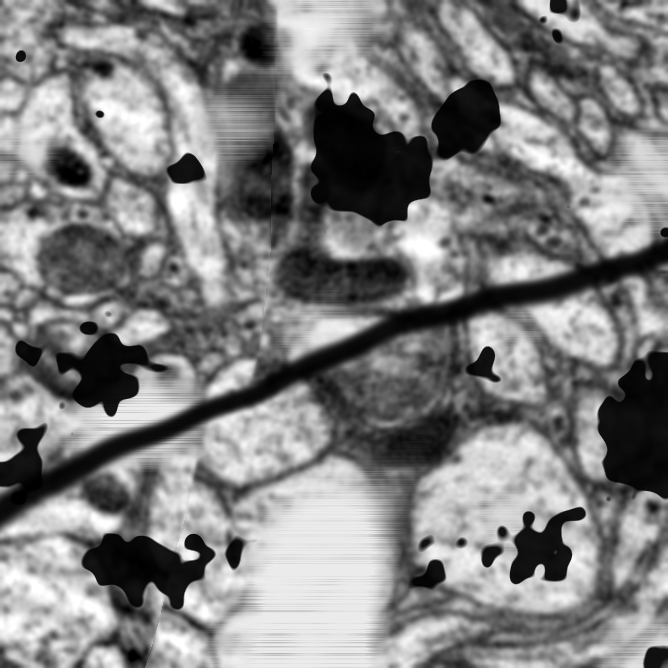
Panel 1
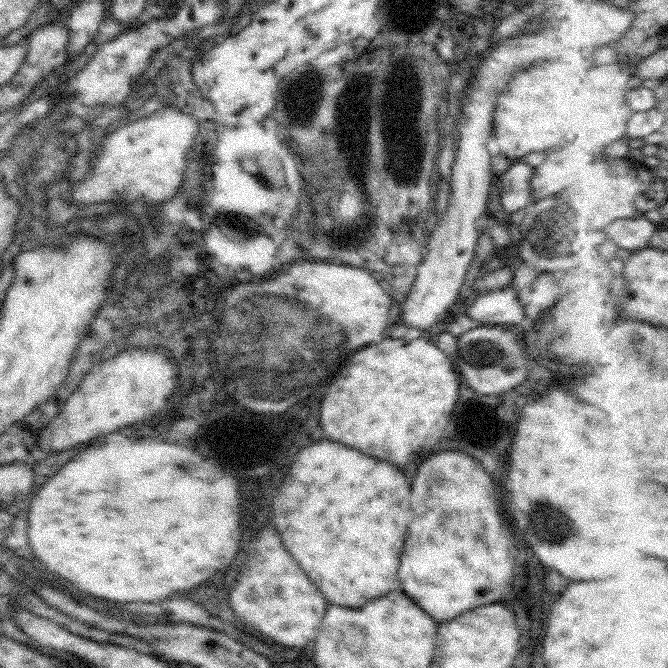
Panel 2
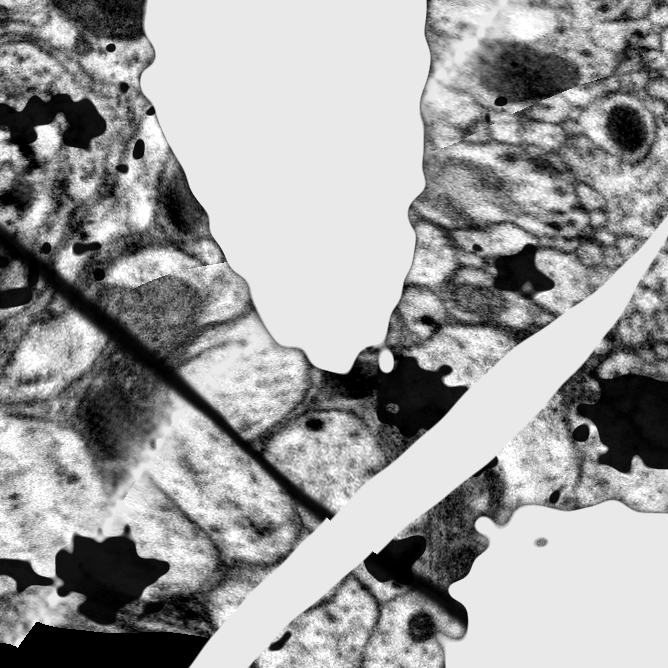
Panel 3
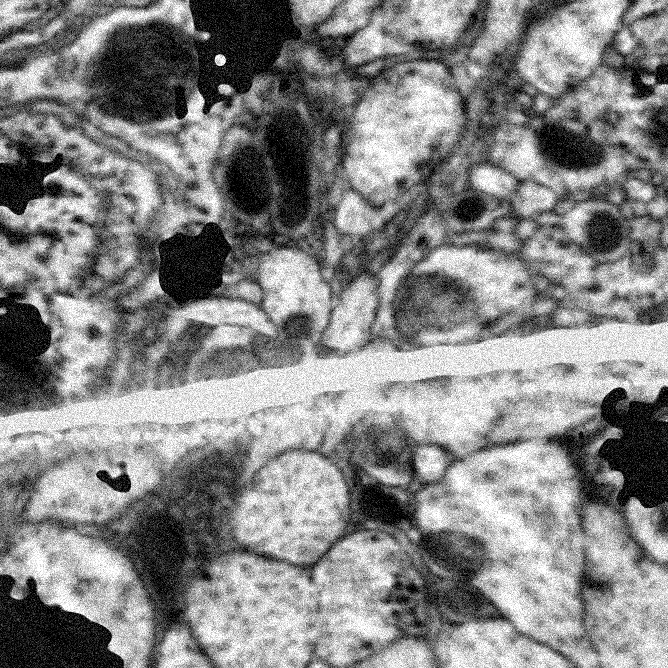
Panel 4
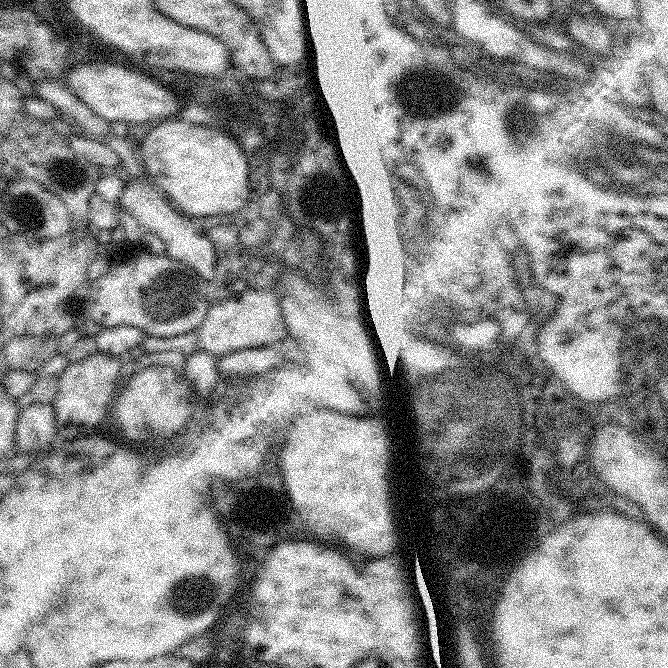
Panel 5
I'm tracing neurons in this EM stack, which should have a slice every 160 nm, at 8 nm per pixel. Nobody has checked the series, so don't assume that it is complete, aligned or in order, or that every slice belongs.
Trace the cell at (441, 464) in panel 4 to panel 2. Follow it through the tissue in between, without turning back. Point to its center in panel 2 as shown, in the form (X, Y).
(542, 293)

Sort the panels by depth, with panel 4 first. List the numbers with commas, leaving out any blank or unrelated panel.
4, 3, 5, 2, 1

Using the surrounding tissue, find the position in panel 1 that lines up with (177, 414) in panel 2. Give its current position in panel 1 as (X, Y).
(475, 406)

